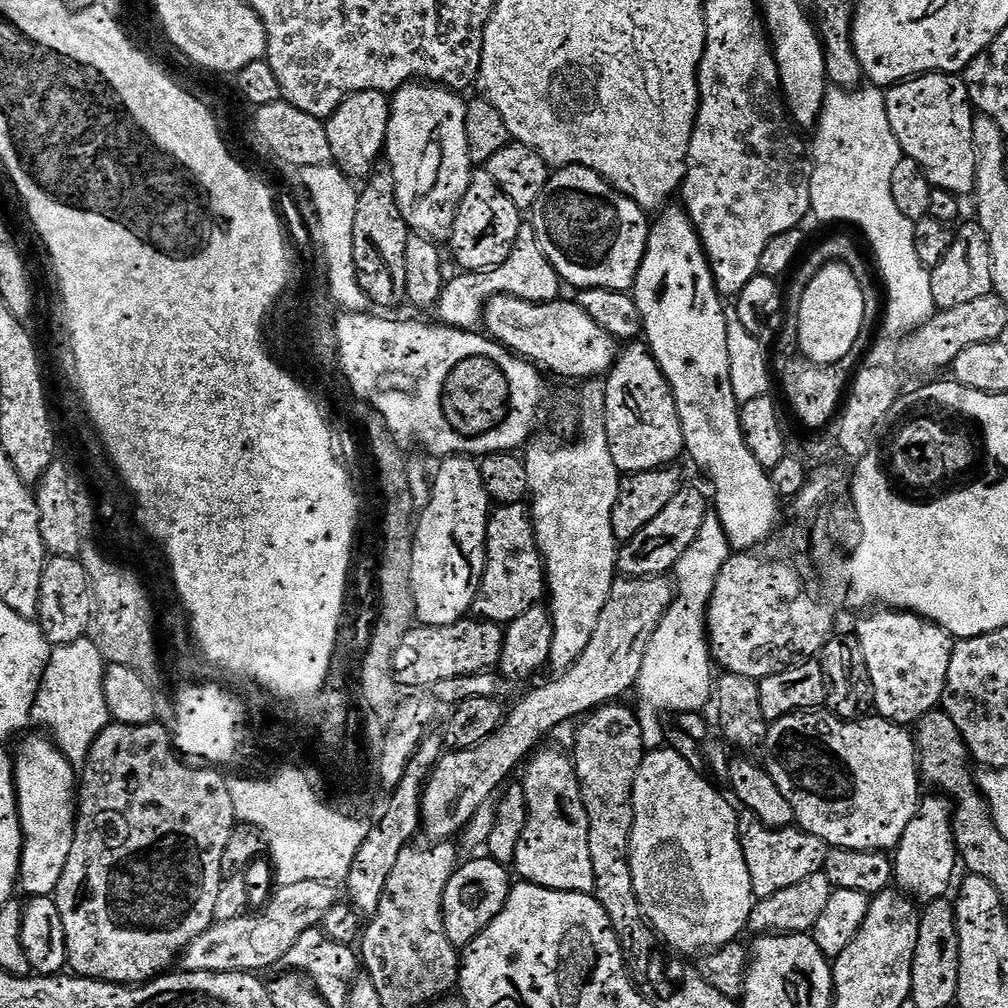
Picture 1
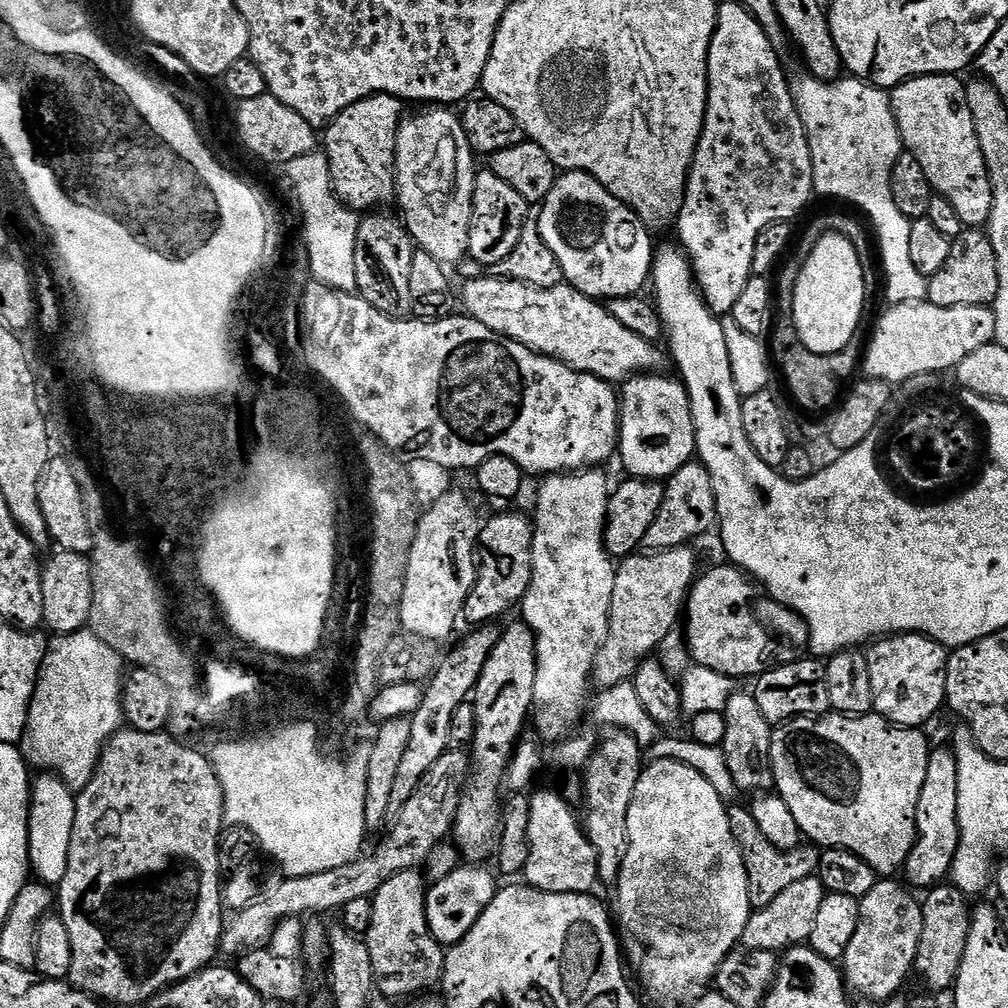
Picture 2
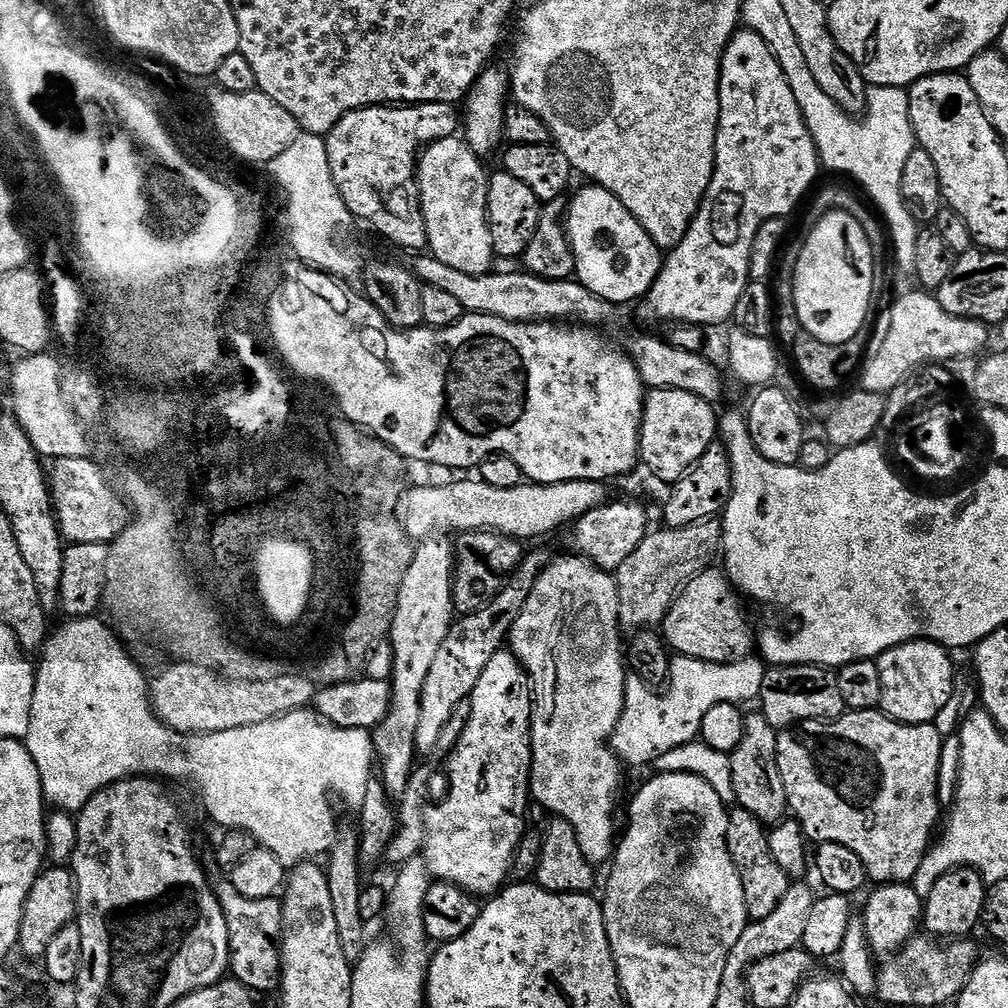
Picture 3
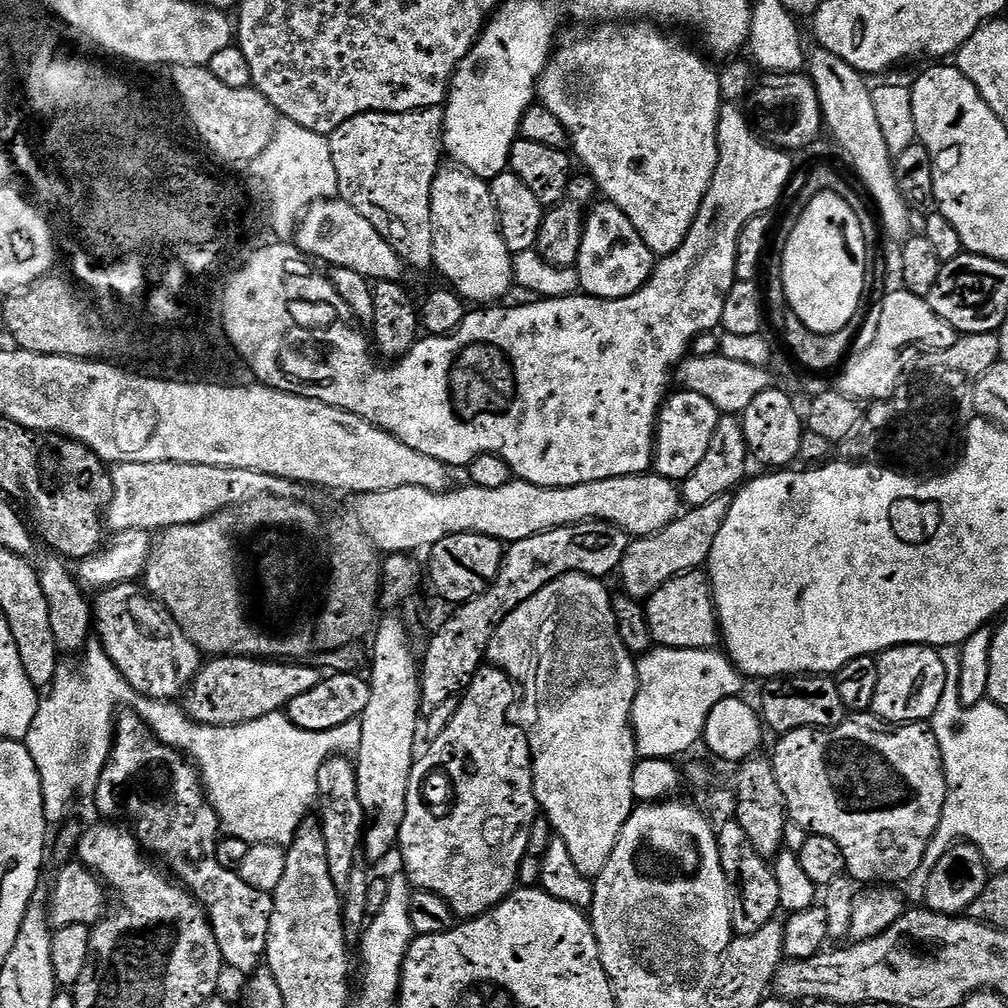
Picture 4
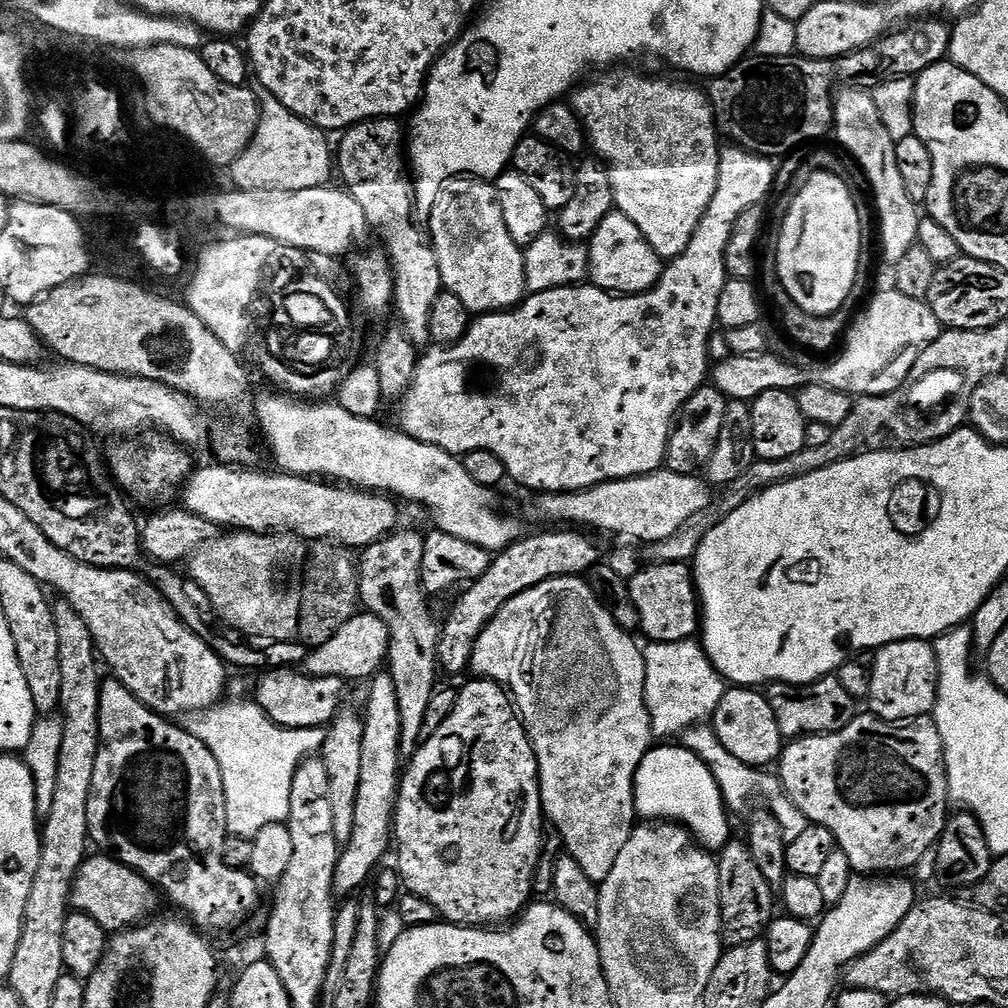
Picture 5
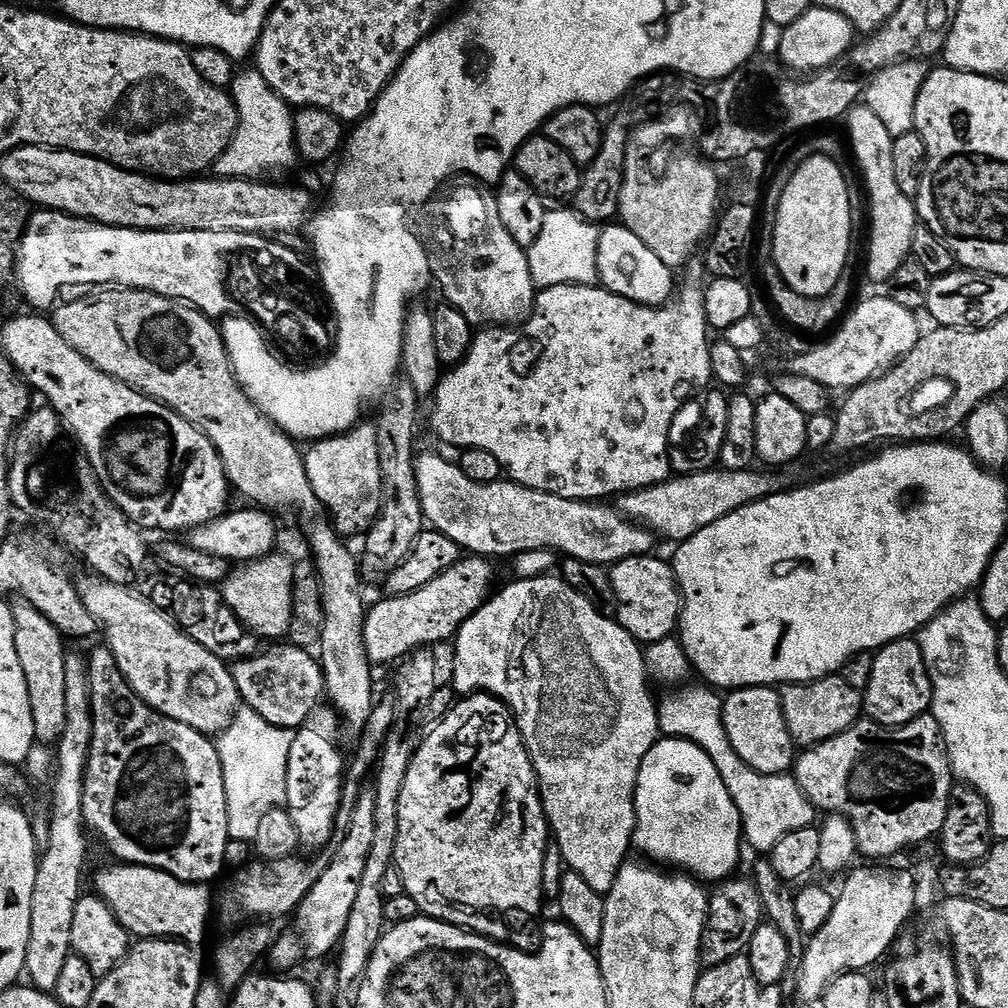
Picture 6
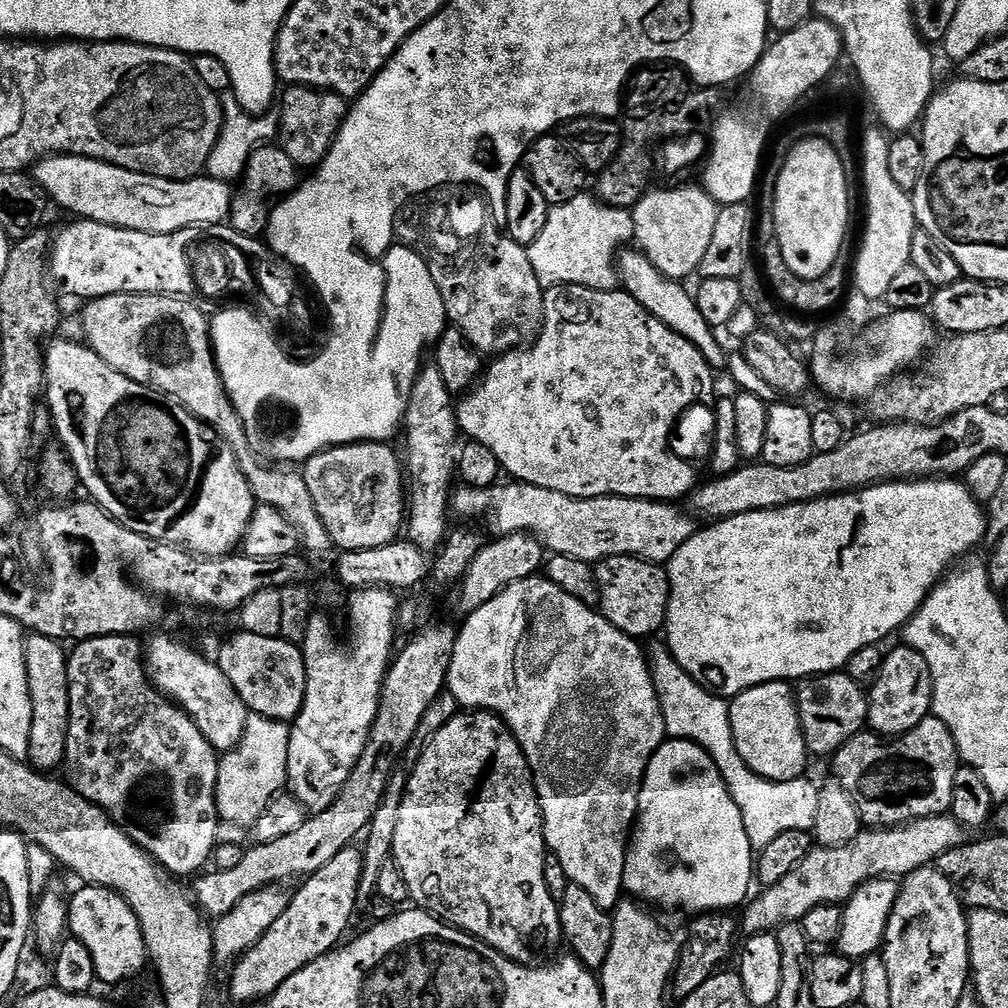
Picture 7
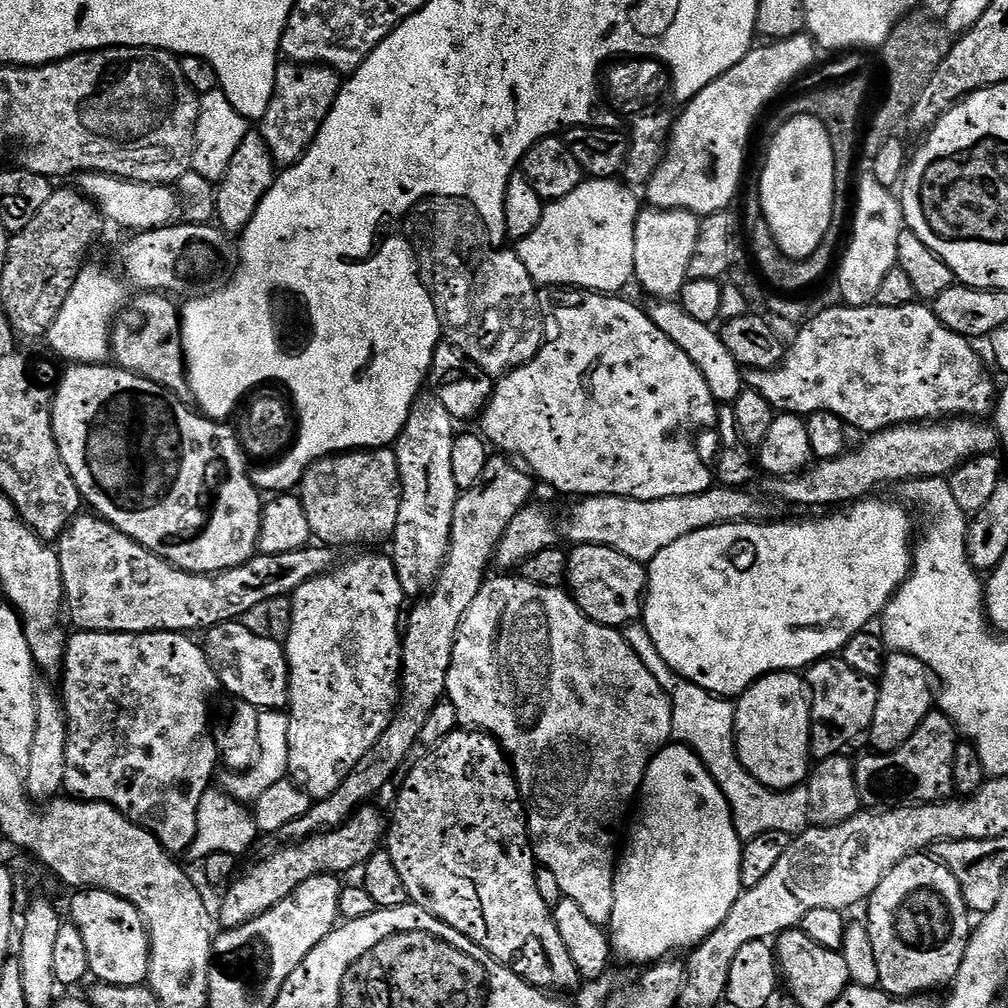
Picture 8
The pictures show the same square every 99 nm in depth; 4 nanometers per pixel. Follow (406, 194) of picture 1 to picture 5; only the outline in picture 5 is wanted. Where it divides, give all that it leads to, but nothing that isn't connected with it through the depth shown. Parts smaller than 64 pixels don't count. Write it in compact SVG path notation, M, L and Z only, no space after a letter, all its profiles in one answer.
M449 182L436 193L436 201L427 220L430 243L436 249L444 288L453 292L468 307L469 313L503 312L517 307L525 299L524 254L510 238L506 222L502 222L502 210L492 208L492 200L484 200L484 196L464 196L464 200L456 200L456 188Z

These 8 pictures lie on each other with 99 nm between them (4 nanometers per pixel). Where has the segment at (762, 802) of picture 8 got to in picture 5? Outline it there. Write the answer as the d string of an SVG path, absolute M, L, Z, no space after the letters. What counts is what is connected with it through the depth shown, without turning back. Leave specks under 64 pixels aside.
M711 726L689 728L682 736L682 744L712 771L720 787L720 792L724 796L725 805L733 813L744 811L747 813L749 811L748 803L751 800L765 800L768 803L765 804L767 811L772 812L774 818L778 818L778 826L782 826L785 841L798 838L801 836L802 830L806 830L810 826L807 818L802 814L802 810L798 810L798 806L794 806L794 802L790 802L790 798L784 793L784 785L781 784L779 775L772 773L771 776L768 773L771 771L751 768L749 764L744 764L738 758L734 758L734 754L730 754L720 745L720 739L716 737L716 731Z

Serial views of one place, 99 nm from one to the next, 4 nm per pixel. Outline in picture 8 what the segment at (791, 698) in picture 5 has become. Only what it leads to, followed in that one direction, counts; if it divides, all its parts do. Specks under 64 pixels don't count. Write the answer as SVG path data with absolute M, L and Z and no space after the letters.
M825 658L811 665L806 672L806 691L812 705L811 755L817 761L841 755L847 744L871 729L880 693L877 681L850 670L843 658Z

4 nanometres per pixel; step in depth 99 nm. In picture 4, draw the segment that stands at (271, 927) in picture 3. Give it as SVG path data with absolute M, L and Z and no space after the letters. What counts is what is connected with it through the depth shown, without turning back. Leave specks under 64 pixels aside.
M124 710L116 717L112 755L94 786L94 792L96 808L104 815L101 817L131 825L141 845L148 850L153 848L158 855L164 856L171 875L199 900L208 921L212 923L214 938L218 938L218 950L225 965L236 972L255 973L266 953L273 893L259 892L254 890L254 886L246 886L239 872L226 870L226 866L218 863L216 843L222 839L220 820L208 801L196 765L184 753L162 743L134 710Z

